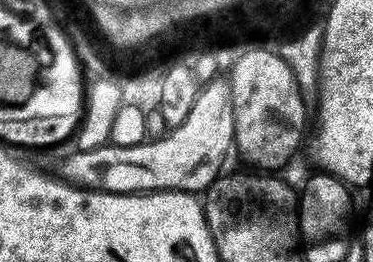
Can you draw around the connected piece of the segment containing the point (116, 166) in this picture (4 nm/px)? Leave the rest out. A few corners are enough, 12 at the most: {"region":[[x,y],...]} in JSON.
{"region":[[230,83],[154,142],[74,149],[60,177],[105,194],[197,194],[234,145]]}

